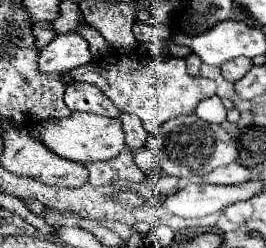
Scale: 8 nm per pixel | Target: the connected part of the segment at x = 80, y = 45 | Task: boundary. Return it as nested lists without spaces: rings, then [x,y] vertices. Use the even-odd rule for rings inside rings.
[[[60,33],[56,35],[42,51],[40,51],[40,71],[44,73],[62,73],[72,71],[92,59],[88,49],[88,41],[76,33]]]

